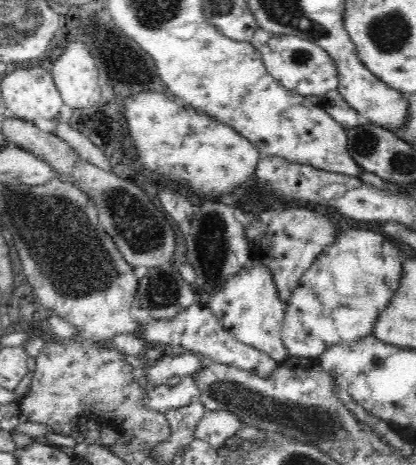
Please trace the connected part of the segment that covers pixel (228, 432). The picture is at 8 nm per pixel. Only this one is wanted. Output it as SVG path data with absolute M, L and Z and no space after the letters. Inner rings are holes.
M207 411L196 429L195 439L206 441L211 448L220 449L235 437L242 424L239 417L230 411Z

